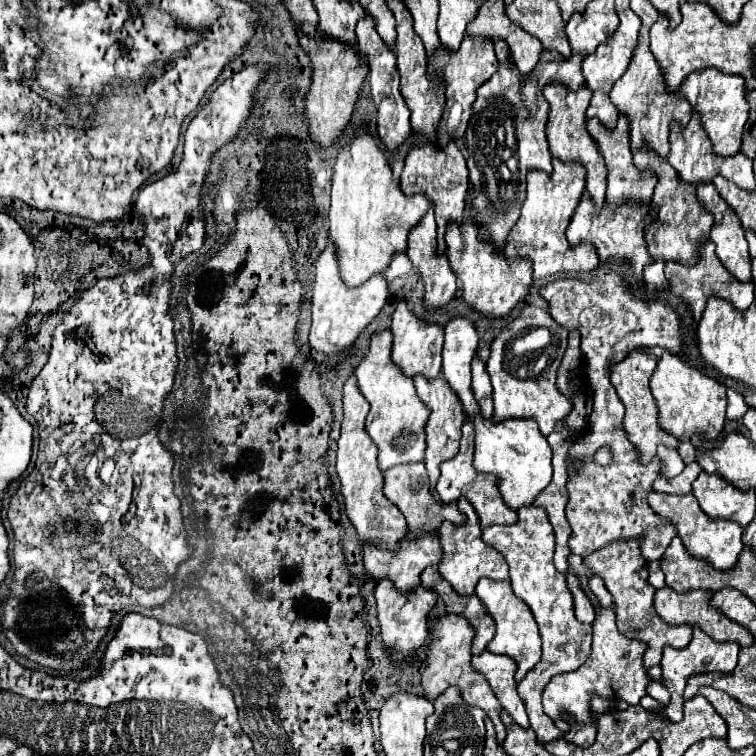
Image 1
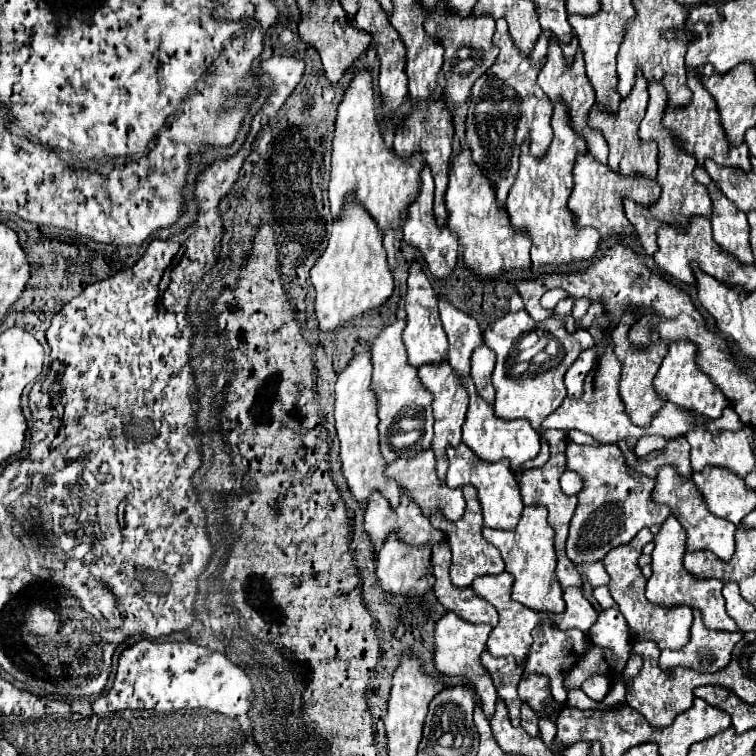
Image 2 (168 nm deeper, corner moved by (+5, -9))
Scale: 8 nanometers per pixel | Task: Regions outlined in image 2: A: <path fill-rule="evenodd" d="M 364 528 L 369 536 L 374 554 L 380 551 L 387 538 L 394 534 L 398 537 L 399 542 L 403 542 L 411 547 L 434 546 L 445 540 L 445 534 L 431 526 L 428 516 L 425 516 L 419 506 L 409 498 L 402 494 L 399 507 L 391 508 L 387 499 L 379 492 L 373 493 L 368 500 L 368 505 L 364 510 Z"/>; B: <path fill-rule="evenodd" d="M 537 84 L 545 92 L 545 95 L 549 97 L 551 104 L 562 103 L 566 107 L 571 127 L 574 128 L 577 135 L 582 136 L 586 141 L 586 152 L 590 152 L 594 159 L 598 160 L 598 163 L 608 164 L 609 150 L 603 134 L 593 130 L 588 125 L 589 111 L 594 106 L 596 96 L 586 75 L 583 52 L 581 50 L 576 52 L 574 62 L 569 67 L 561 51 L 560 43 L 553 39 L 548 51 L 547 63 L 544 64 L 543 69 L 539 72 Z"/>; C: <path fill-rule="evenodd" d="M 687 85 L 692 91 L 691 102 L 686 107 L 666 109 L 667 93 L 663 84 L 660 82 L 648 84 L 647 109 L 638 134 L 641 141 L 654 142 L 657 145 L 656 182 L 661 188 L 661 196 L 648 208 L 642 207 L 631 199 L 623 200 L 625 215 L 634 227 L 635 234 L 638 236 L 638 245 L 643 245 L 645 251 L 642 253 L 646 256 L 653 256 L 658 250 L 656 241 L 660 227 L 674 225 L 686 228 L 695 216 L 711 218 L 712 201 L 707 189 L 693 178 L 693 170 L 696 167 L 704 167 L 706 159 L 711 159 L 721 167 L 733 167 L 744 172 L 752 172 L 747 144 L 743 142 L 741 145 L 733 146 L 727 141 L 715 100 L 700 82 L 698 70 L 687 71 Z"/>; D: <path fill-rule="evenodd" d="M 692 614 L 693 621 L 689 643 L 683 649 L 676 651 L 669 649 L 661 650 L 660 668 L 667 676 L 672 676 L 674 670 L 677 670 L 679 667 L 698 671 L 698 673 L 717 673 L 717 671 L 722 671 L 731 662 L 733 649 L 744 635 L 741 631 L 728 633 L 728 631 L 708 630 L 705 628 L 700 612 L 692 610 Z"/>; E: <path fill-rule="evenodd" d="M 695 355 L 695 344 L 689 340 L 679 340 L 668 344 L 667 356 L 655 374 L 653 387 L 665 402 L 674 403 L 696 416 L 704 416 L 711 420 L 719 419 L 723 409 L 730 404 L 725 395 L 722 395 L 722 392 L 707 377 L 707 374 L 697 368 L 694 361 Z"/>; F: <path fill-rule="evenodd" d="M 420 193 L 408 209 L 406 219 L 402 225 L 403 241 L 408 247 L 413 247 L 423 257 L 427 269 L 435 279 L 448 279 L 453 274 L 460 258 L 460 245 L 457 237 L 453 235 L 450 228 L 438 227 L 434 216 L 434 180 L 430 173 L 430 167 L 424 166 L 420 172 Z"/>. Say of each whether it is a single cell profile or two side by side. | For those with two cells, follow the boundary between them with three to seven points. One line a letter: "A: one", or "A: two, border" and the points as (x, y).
A: one
B: one
C: two, border (665, 108), (661, 119), (662, 125), (669, 132), (675, 145), (690, 154), (697, 166)
D: one
E: one
F: one

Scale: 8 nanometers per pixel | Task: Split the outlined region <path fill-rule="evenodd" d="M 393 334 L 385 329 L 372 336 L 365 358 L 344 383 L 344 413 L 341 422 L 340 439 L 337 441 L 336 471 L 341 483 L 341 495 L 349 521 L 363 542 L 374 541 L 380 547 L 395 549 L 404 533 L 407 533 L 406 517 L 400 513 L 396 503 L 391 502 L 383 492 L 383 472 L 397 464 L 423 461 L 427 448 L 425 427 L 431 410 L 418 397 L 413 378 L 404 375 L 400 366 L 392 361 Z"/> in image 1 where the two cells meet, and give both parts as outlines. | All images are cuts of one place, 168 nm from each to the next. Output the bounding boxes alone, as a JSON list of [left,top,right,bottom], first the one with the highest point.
[[354,328,431,473],[335,372,408,549]]

